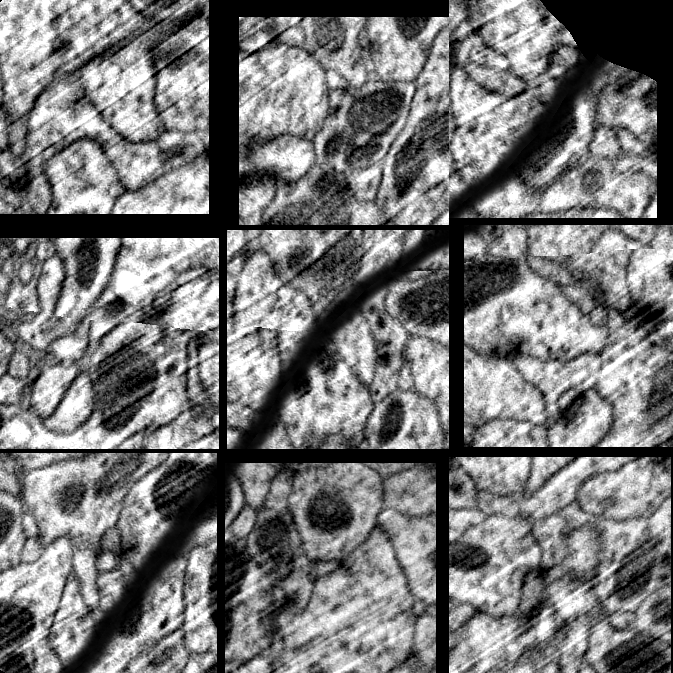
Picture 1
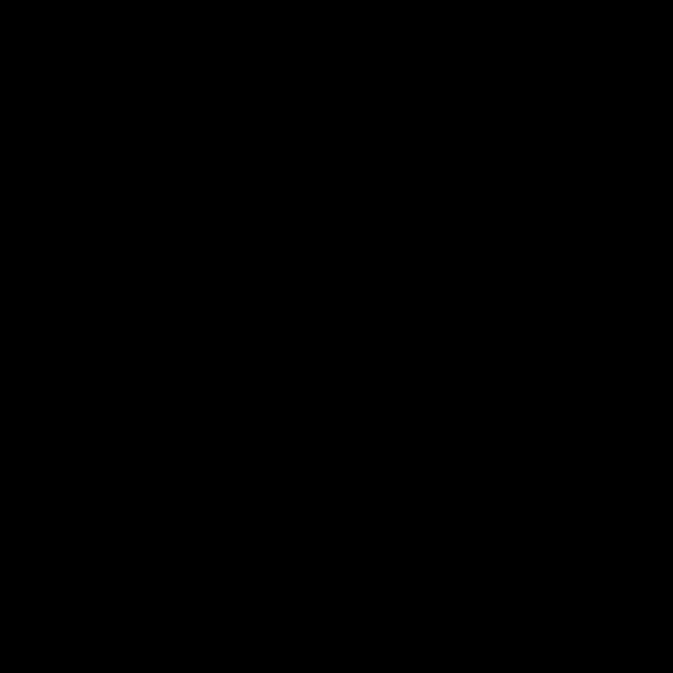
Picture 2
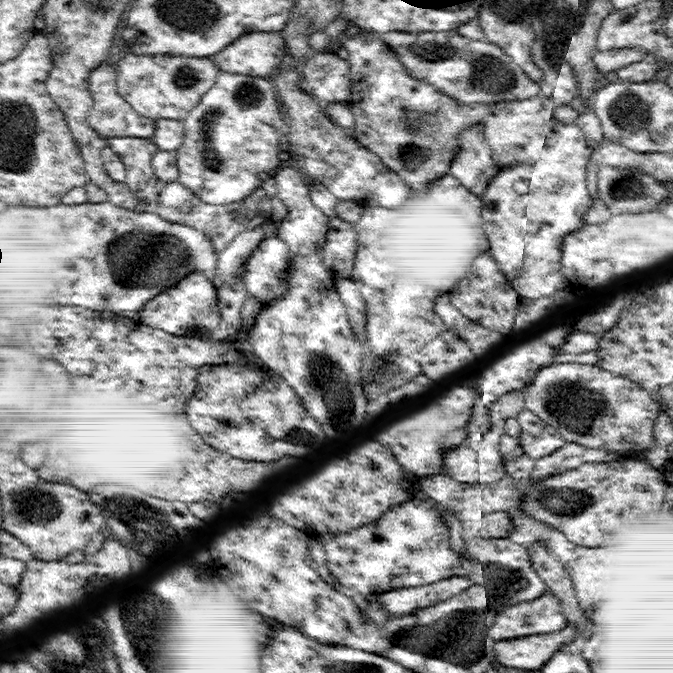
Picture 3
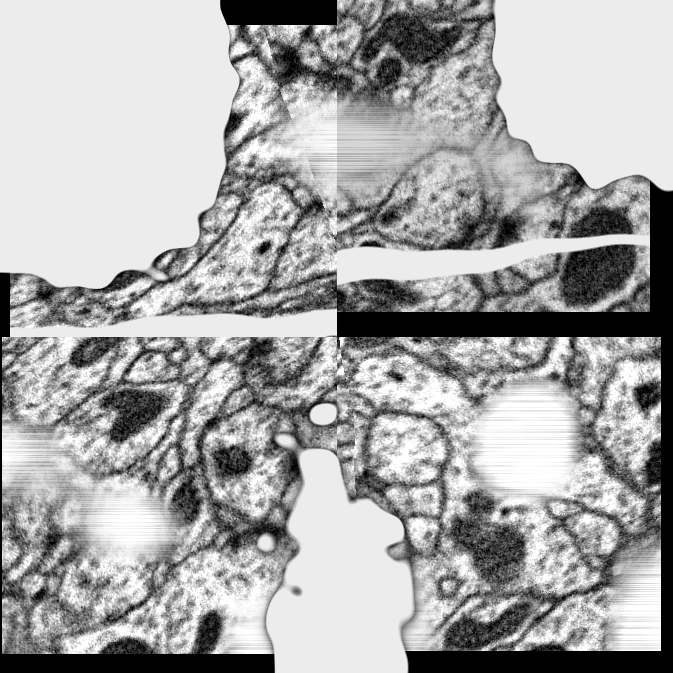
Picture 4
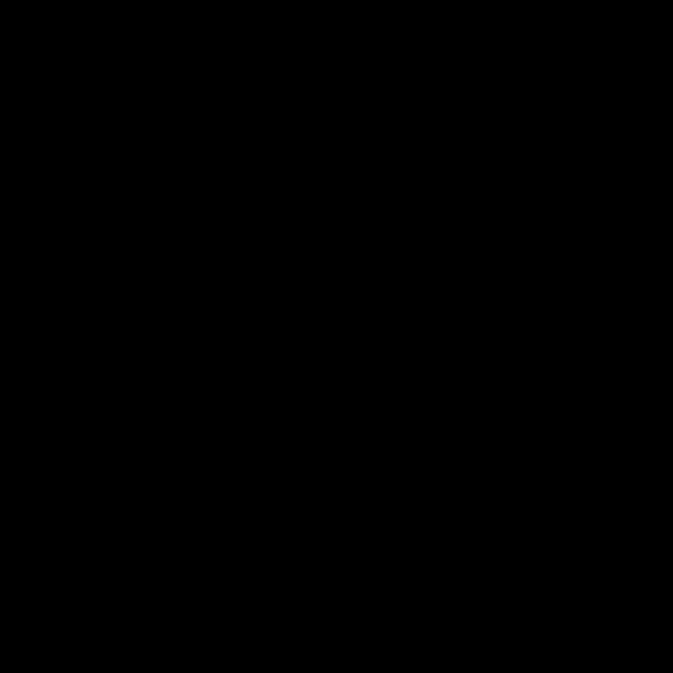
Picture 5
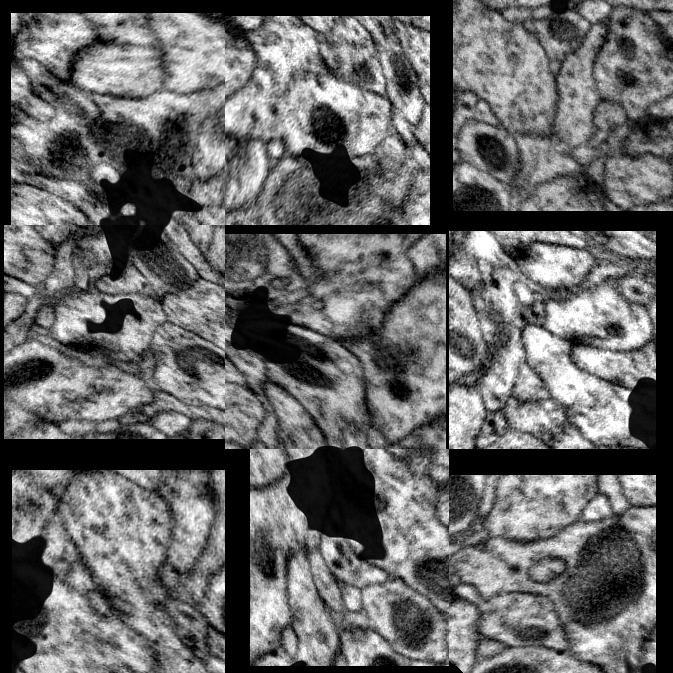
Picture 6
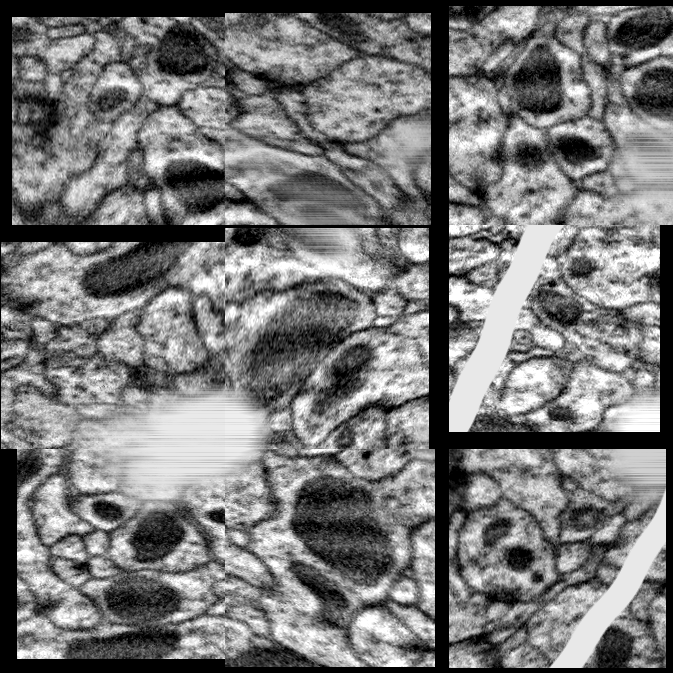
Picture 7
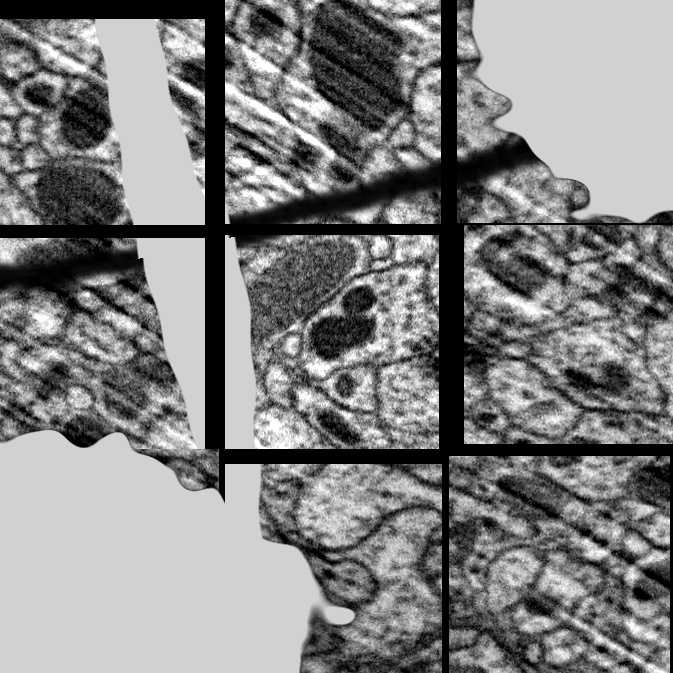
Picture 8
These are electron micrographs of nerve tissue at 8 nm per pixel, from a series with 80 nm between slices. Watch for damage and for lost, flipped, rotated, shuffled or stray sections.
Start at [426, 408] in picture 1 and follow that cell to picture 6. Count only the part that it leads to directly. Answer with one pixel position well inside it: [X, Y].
[245, 176]

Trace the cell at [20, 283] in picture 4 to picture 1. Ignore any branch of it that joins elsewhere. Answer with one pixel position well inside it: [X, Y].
[53, 381]

